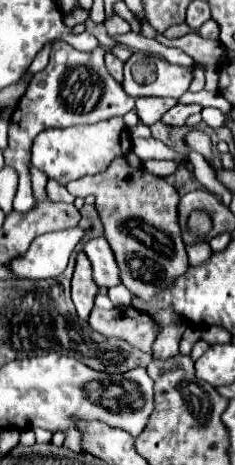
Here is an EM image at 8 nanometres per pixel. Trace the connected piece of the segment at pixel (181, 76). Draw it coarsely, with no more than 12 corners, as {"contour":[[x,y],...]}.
{"contour":[[156,59],[156,79],[138,83],[132,65],[124,63],[122,89],[130,97],[182,97],[192,73]]}

